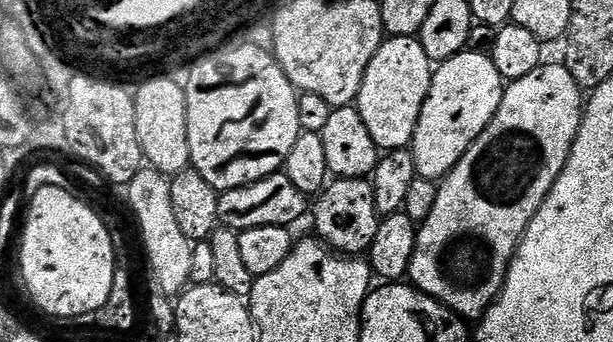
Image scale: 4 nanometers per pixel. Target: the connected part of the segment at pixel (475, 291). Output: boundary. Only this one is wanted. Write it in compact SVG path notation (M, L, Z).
M558 68L558 70L536 69L528 76L509 83L502 90L502 98L498 102L498 107L490 123L482 129L477 140L462 153L461 160L447 172L445 178L441 179L436 192L436 202L432 204L432 212L428 212L428 216L417 227L414 235L414 251L410 256L408 271L409 281L415 290L425 294L428 298L433 298L451 315L457 316L459 319L481 319L482 315L490 307L491 302L498 297L498 291L502 289L502 280L506 275L506 267L509 266L514 251L518 249L518 243L521 242L526 229L530 227L530 222L534 219L534 213L539 210L540 204L546 199L546 193L549 192L554 181L560 176L560 172L566 163L566 157L570 155L570 145L574 142L574 133L578 131L578 123L582 120L582 111L584 109L583 95L578 94L581 94L580 87L575 84L574 78L565 68Z

